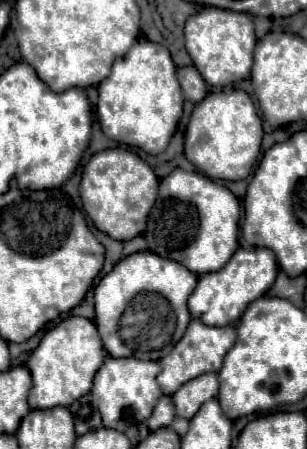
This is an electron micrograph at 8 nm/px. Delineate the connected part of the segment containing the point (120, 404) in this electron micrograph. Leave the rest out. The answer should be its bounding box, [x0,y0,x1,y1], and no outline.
[92,357,162,431]

